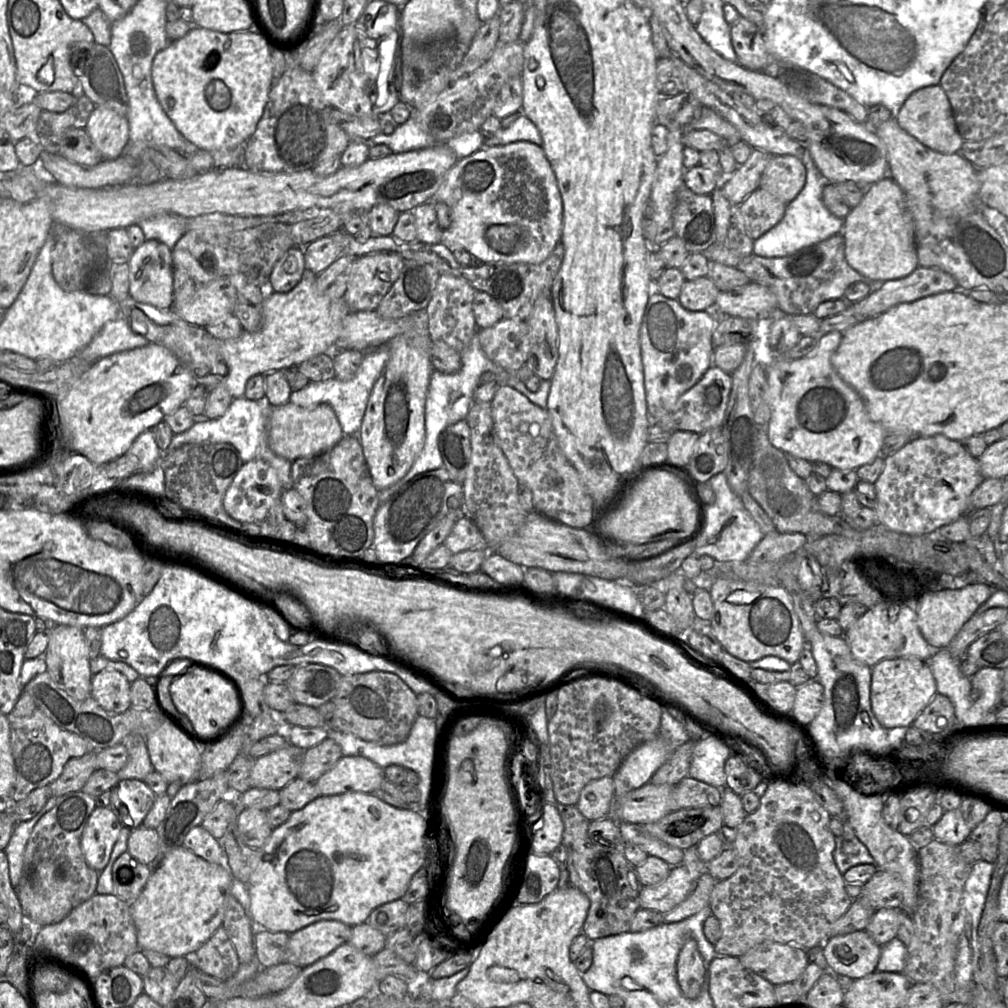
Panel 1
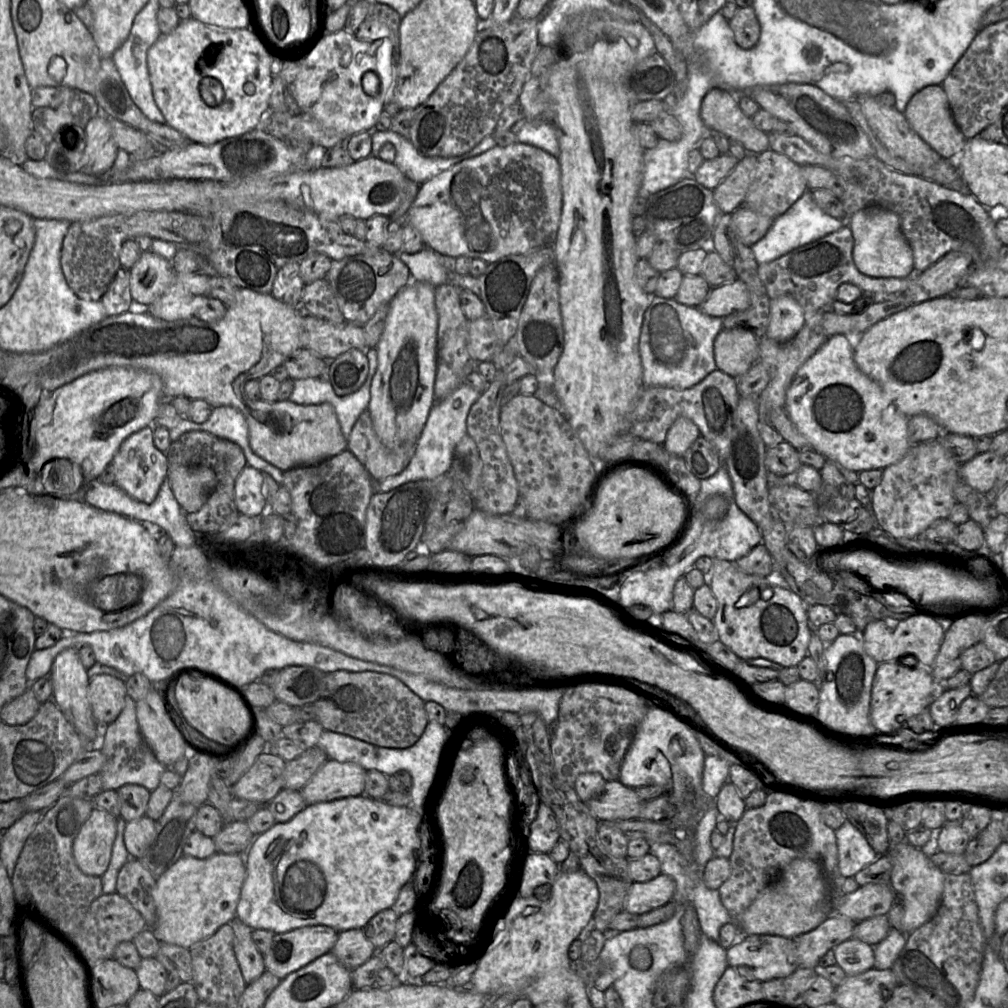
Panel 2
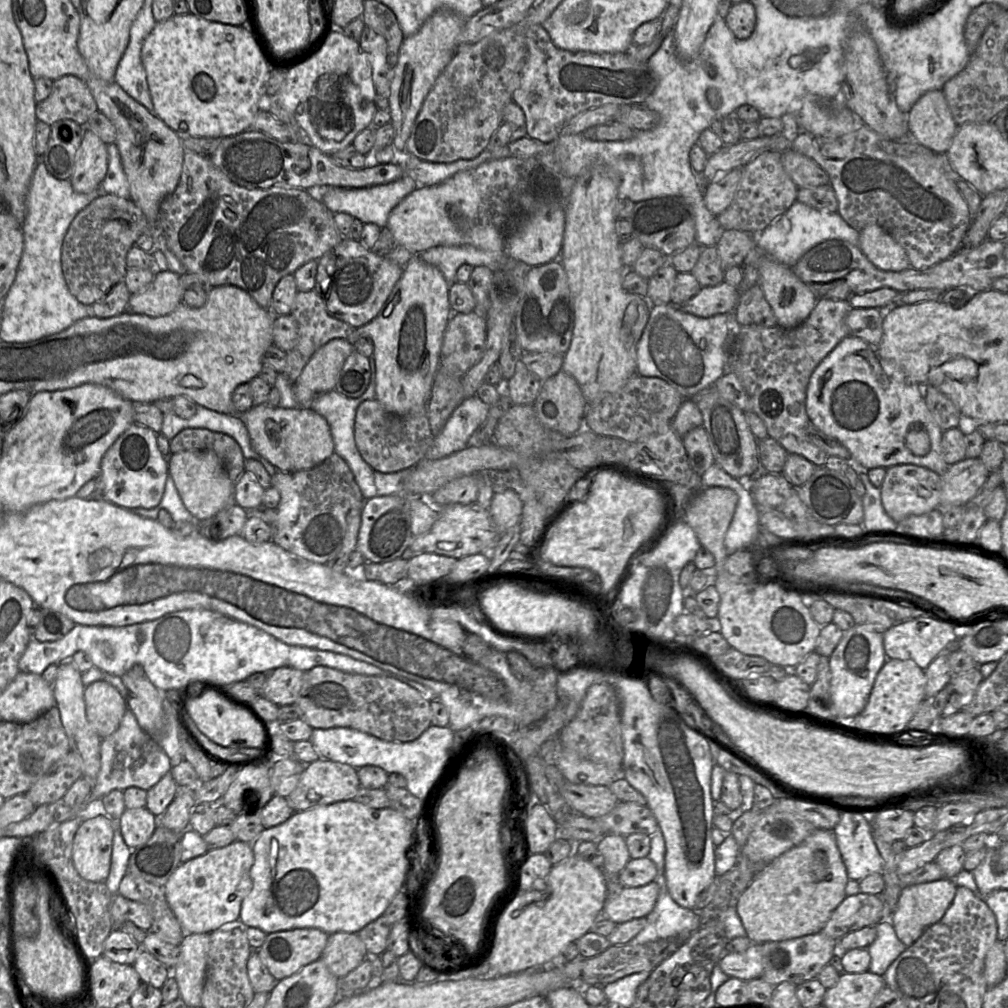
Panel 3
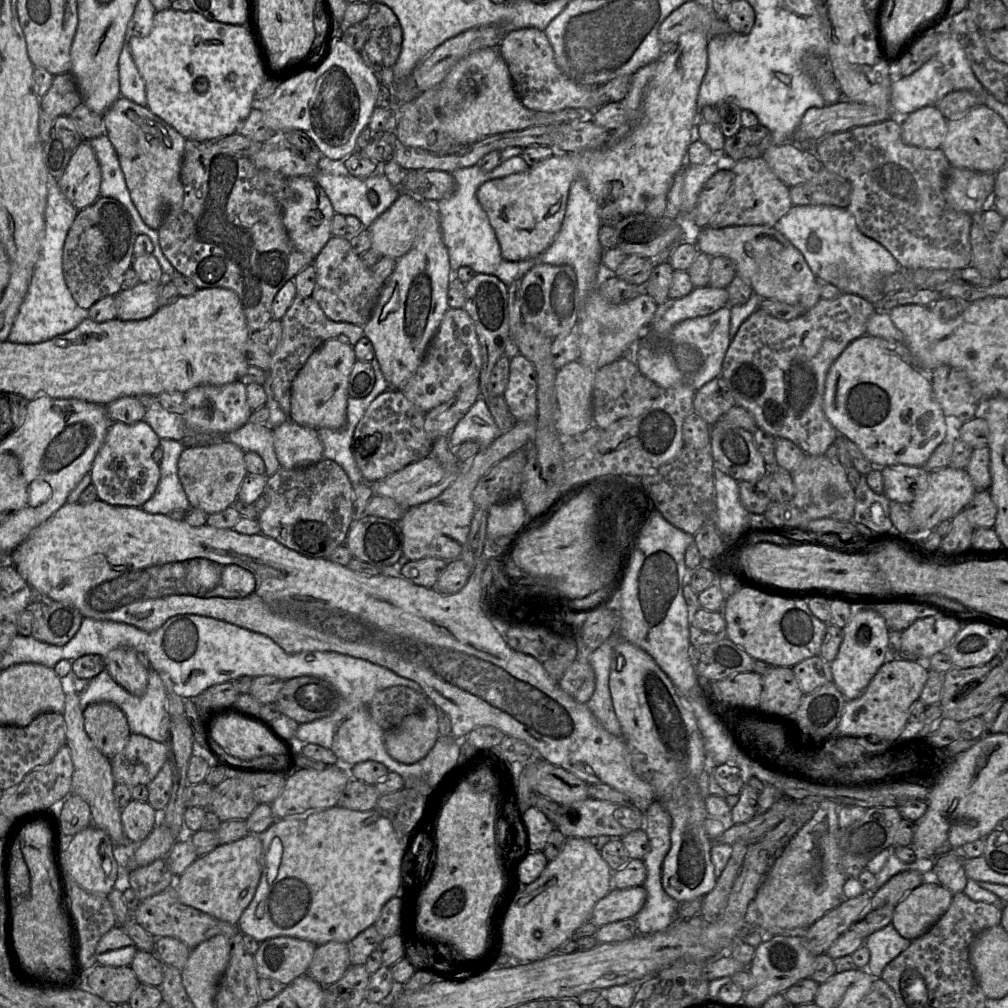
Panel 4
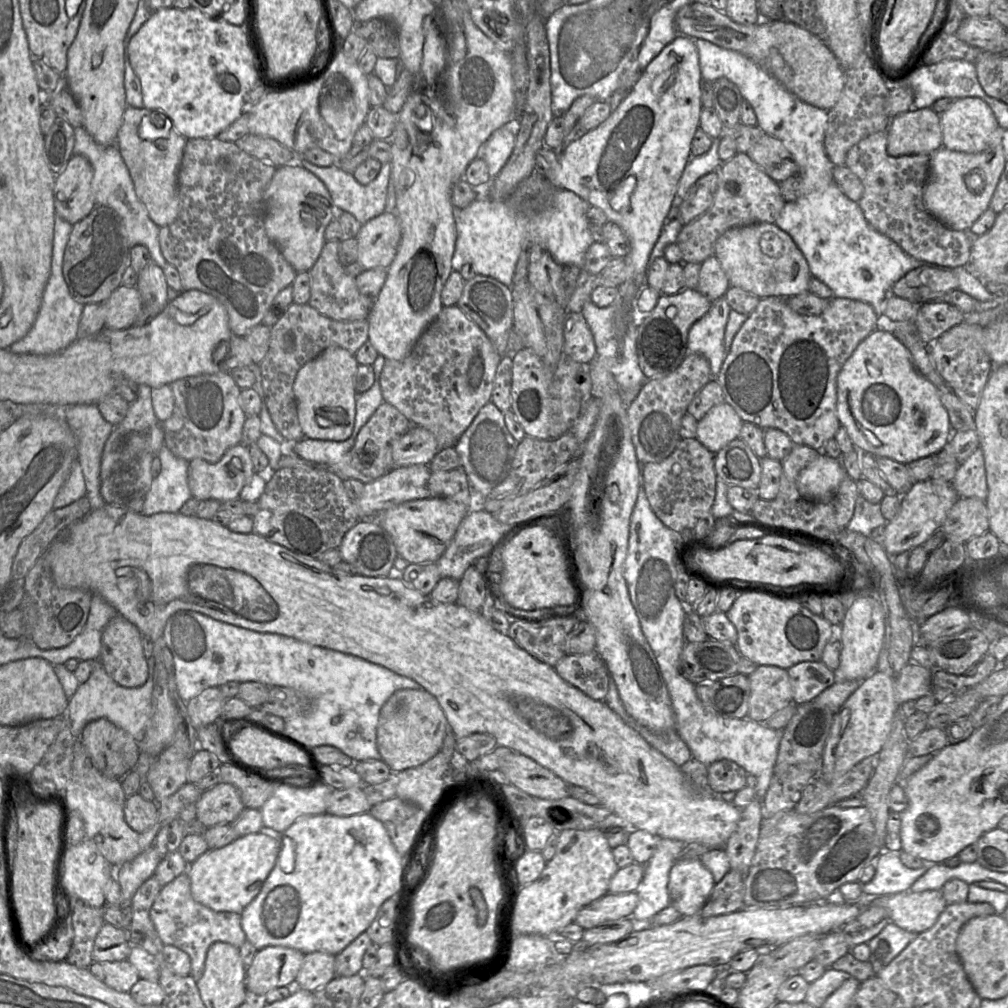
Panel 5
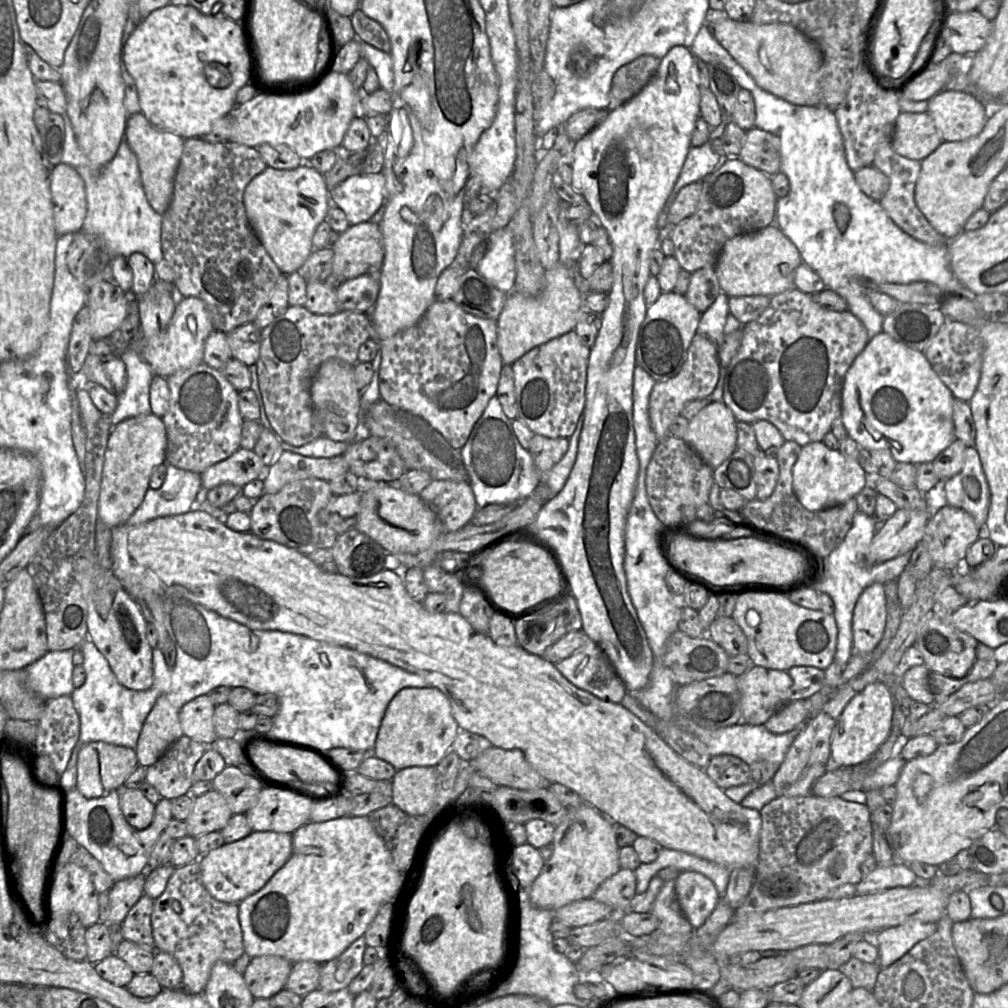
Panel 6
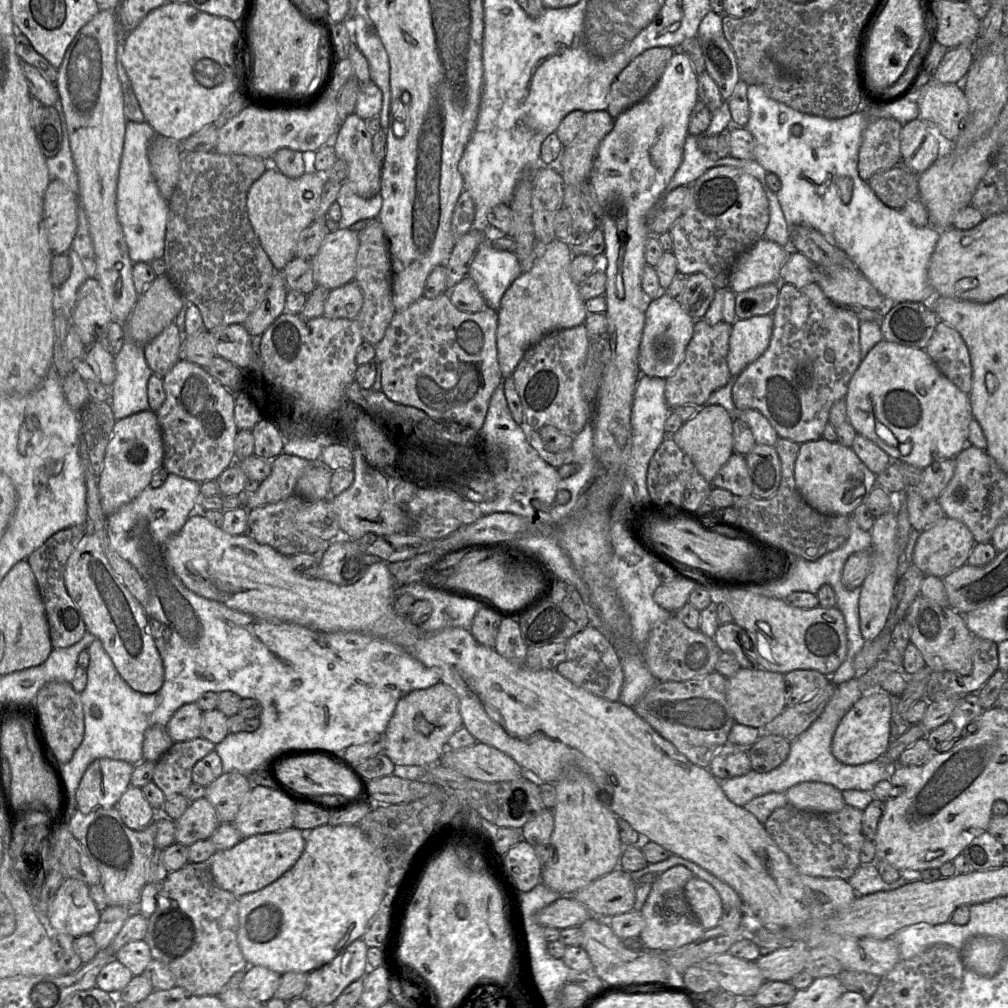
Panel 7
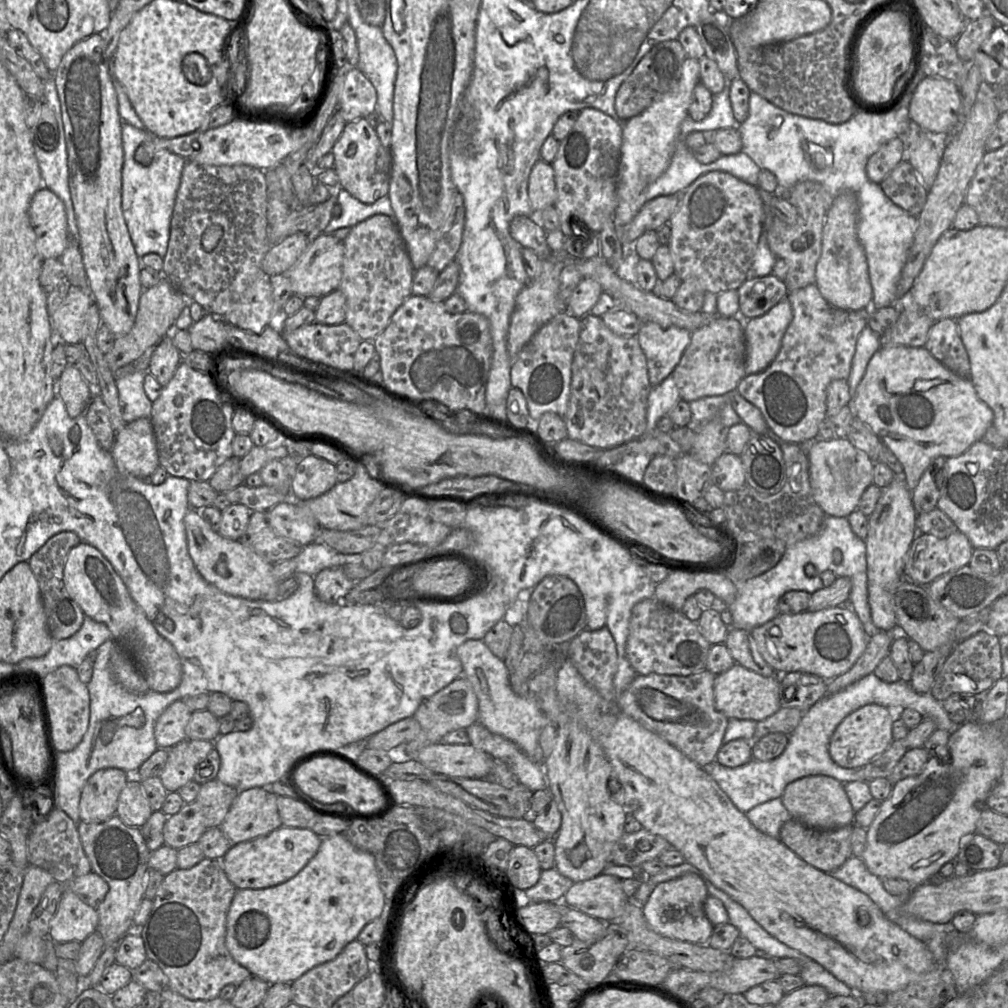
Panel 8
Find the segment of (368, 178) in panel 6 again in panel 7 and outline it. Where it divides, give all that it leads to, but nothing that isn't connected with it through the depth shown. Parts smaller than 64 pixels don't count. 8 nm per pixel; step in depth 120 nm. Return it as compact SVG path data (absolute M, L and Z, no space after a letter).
M348 181L342 182L336 202L340 205L342 216L337 223L337 229L348 228L359 220L375 219L382 207L381 193L371 198L357 195Z

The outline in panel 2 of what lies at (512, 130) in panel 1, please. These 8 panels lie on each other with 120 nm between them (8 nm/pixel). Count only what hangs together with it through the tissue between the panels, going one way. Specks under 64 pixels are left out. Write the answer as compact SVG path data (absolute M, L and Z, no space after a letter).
M529 120L516 134L520 143L529 144L550 153L558 158L560 154L556 129L547 121Z

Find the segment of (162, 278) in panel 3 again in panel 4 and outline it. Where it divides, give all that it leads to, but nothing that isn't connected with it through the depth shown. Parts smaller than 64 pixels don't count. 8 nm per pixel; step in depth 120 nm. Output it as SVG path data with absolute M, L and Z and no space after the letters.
M141 282L133 288L123 288L115 295L117 317L120 320L141 320L158 309L161 284Z

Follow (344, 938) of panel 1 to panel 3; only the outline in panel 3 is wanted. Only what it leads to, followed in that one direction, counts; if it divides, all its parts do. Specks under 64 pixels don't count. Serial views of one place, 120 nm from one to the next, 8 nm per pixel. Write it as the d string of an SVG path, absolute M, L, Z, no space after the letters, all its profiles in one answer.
M296 928L267 934L263 945L257 950L263 964L269 972L279 981L298 972L304 966L321 958L327 944L329 934L318 928Z

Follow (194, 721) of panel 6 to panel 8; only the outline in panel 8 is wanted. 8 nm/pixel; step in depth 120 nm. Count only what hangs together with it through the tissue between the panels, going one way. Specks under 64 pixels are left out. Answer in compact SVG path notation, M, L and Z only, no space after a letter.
M183 700L174 701L163 711L154 727L158 748L169 749L186 739L185 729L191 714Z

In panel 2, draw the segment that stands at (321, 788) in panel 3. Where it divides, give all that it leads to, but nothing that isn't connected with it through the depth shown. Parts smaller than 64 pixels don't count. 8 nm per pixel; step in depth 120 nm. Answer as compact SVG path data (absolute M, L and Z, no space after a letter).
M328 759L299 791L307 805L362 795L366 773L355 762Z

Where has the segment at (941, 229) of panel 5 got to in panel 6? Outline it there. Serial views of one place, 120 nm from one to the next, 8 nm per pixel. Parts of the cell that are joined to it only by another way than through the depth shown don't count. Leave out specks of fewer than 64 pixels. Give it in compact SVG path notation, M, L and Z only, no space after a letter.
M883 143L877 150L872 166L878 168L889 179L889 188L879 200L881 207L890 219L905 233L928 245L947 245L949 240L940 234L926 219L915 202L915 185L921 161L905 158L897 154L890 143Z

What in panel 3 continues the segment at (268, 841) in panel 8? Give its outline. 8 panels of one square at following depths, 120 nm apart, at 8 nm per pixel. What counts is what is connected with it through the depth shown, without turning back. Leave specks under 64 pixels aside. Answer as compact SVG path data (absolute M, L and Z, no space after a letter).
M235 840L230 845L209 849L205 854L181 863L163 887L166 901L186 934L211 934L239 919L243 899L251 886L254 853L251 843Z

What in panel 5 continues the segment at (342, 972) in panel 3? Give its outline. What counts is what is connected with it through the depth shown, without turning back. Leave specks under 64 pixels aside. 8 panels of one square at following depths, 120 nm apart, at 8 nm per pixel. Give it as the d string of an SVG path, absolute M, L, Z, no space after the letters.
M320 951L305 954L295 980L296 988L314 992L333 980L336 977L335 956Z

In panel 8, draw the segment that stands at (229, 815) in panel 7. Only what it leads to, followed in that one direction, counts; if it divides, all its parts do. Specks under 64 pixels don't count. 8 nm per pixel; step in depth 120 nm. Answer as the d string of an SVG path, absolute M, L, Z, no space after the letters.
M217 779L201 785L196 802L200 805L207 829L220 827L239 791Z

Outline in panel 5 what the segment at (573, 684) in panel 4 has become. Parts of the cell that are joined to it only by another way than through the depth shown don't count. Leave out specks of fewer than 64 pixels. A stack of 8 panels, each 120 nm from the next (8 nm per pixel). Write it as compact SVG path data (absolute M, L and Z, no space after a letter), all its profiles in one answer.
M596 651L566 655L553 668L564 681L593 700L603 701L607 695L610 675Z

